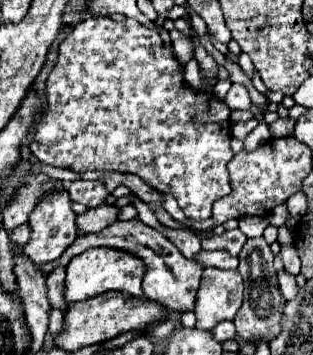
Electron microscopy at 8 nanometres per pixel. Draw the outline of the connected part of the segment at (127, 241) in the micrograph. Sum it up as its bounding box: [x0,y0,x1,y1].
[38,219,202,313]

